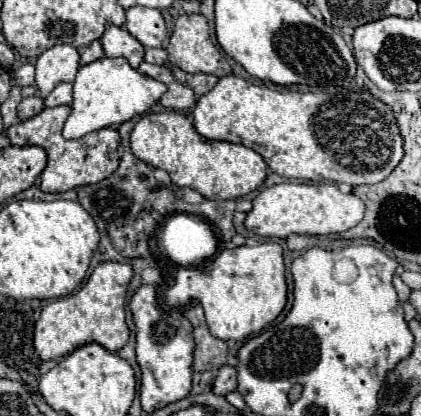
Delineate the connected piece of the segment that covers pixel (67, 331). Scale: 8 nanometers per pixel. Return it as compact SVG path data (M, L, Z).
M106 261L92 271L90 279L80 291L46 303L34 327L34 347L38 357L42 361L60 359L88 343L98 343L112 353L122 349L130 335L126 325L126 313L124 313L124 301L126 301L126 289L130 277L132 277L130 265Z

